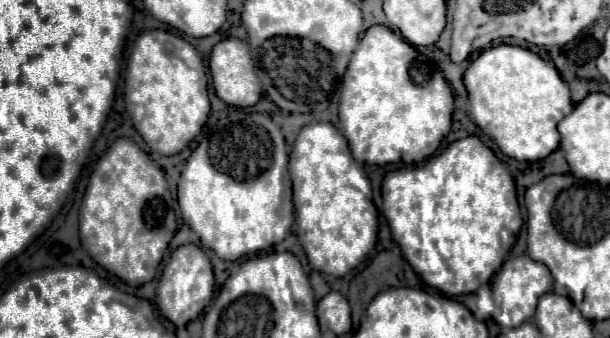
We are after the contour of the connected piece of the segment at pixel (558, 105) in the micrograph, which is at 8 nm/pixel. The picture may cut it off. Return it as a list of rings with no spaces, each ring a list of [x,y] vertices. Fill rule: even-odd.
[[[498,45],[492,49],[482,51],[466,69],[464,73],[464,85],[468,89],[468,117],[488,135],[496,141],[500,151],[512,159],[518,161],[538,161],[548,157],[552,151],[558,149],[560,133],[556,129],[558,121],[572,113],[574,105],[570,99],[568,85],[560,79],[554,63],[544,61],[536,53],[516,47],[516,45]]]

